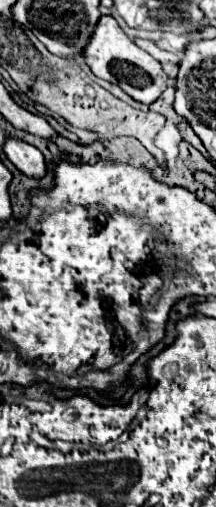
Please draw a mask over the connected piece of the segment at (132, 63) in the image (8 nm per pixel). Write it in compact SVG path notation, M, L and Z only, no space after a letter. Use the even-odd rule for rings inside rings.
M102 16L98 20L86 48L82 50L82 58L98 78L120 86L128 96L142 104L152 104L168 86L168 76L162 70L162 64L138 48L112 16Z

